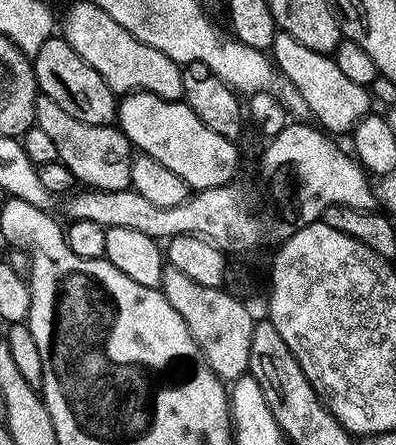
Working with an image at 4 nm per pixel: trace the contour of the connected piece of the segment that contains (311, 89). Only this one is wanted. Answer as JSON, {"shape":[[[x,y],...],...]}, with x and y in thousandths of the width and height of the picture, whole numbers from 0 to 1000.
{"shape":[[[699,74],[682,128],[699,157],[732,180],[732,189],[742,189],[742,198],[753,198],[763,225],[773,225],[778,256],[798,263],[795,272],[831,303],[876,303],[942,245],[944,229],[932,204],[876,175],[854,153],[846,128],[783,117],[783,108],[773,108],[773,99],[753,99],[742,81]]]}

